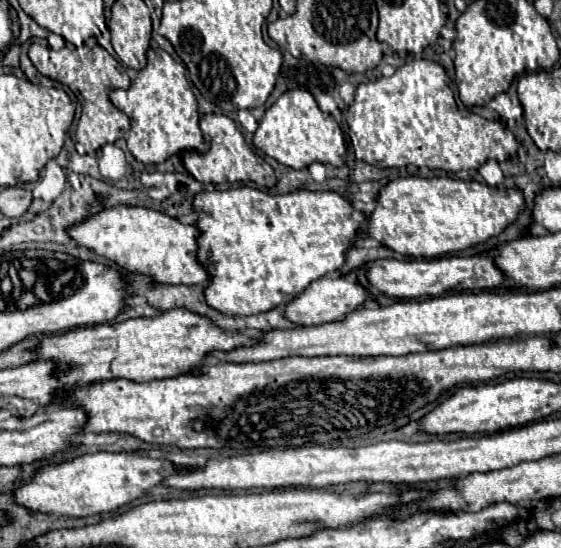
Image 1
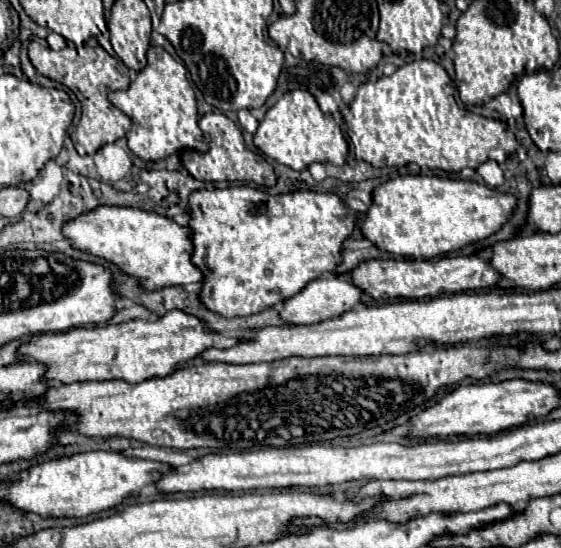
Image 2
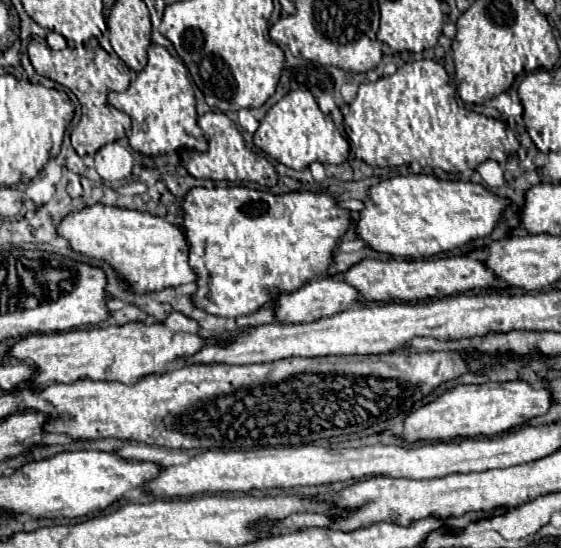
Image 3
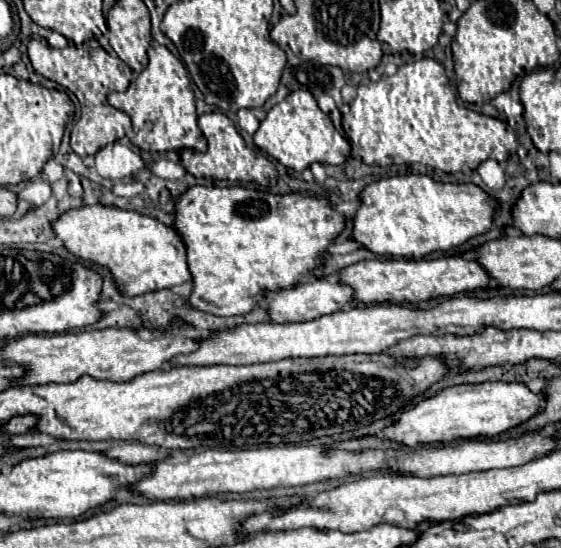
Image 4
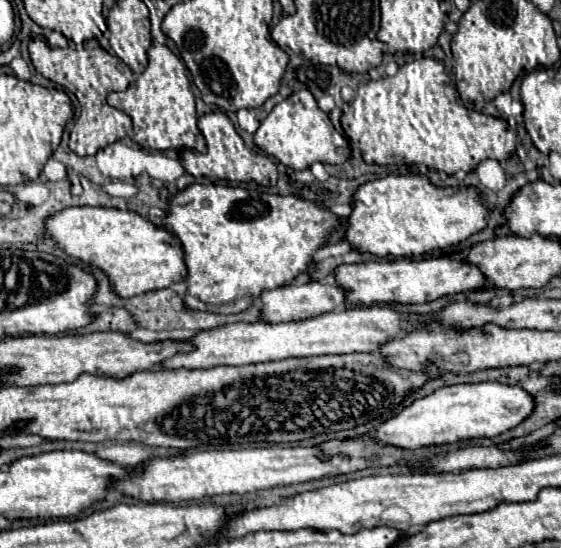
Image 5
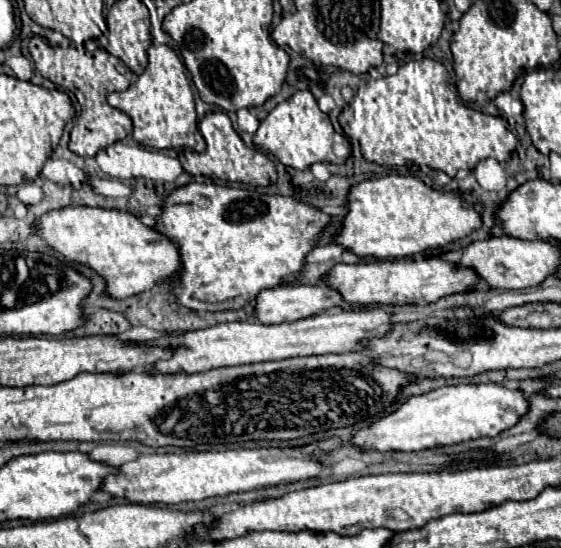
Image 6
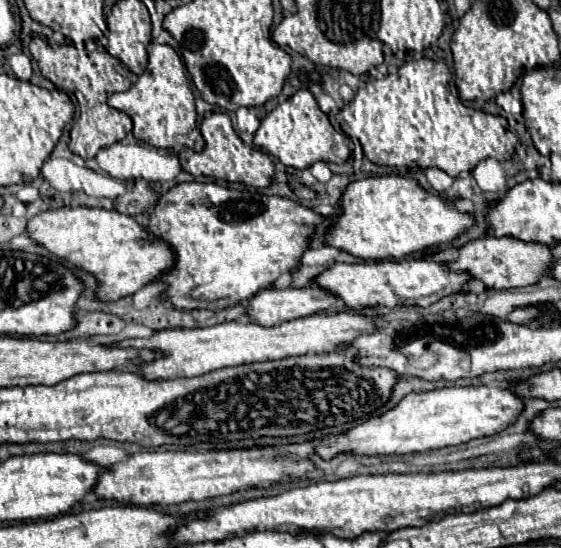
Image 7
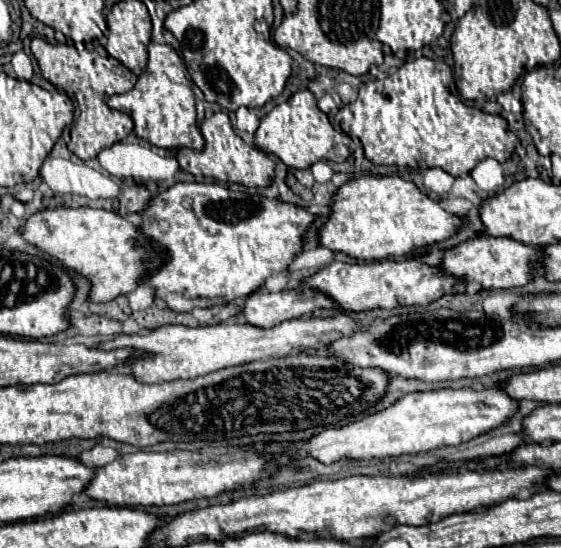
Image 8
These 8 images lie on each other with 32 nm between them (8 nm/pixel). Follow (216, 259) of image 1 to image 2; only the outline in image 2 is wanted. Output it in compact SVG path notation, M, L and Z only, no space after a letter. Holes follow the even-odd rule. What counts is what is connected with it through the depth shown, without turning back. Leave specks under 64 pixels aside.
M234 186L214 190L194 190L188 198L188 228L192 230L192 264L202 272L200 304L220 316L250 316L300 292L310 280L334 270L340 262L342 242L356 224L356 212L342 204L336 194L288 192L272 196L268 192Z

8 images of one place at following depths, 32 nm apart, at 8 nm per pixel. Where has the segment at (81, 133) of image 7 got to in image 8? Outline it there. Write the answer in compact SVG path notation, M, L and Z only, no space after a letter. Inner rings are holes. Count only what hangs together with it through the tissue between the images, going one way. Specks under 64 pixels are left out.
M34 38L32 54L40 66L42 76L52 82L56 88L64 90L68 96L74 96L80 108L79 118L74 122L70 132L68 149L83 161L96 158L100 150L110 148L116 142L122 142L132 130L134 122L128 114L122 114L118 110L108 108L108 98L114 94L124 94L132 90L130 70L112 58L109 54L100 56L95 50L87 50L79 53L71 44L50 44L44 38Z

